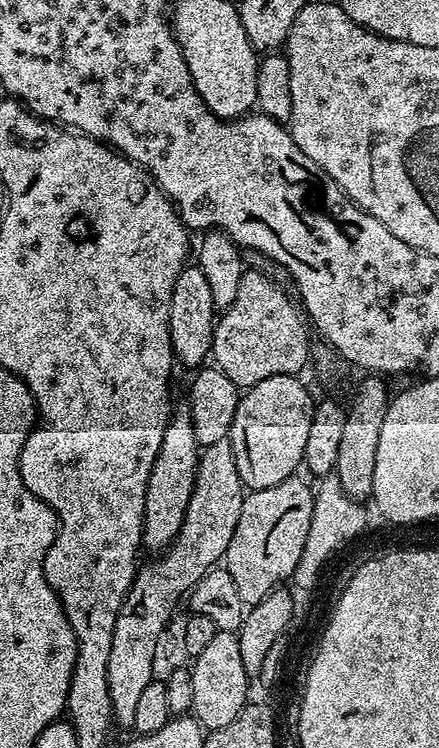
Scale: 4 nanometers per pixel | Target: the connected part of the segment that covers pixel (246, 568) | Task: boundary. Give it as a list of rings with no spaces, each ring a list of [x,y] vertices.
[[[295,475],[278,482],[278,486],[249,491],[242,502],[242,514],[238,514],[238,526],[234,526],[234,538],[230,538],[226,567],[246,606],[262,602],[266,594],[295,574],[314,512],[313,485],[300,479]]]

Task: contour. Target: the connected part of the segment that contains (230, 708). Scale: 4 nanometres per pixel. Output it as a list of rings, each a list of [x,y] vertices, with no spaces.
[[[217,631],[214,639],[191,661],[190,671],[194,682],[191,715],[200,721],[201,728],[213,730],[230,725],[238,718],[244,705],[249,703],[246,666],[242,666],[242,650],[238,650],[239,635]]]

